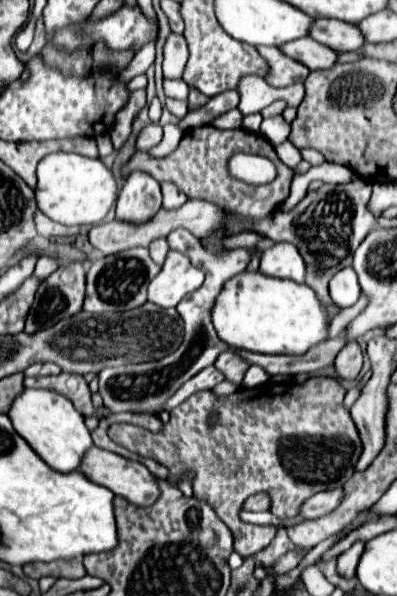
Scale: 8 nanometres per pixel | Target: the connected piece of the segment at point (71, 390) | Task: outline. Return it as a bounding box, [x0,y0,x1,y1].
[27,373,107,417]

